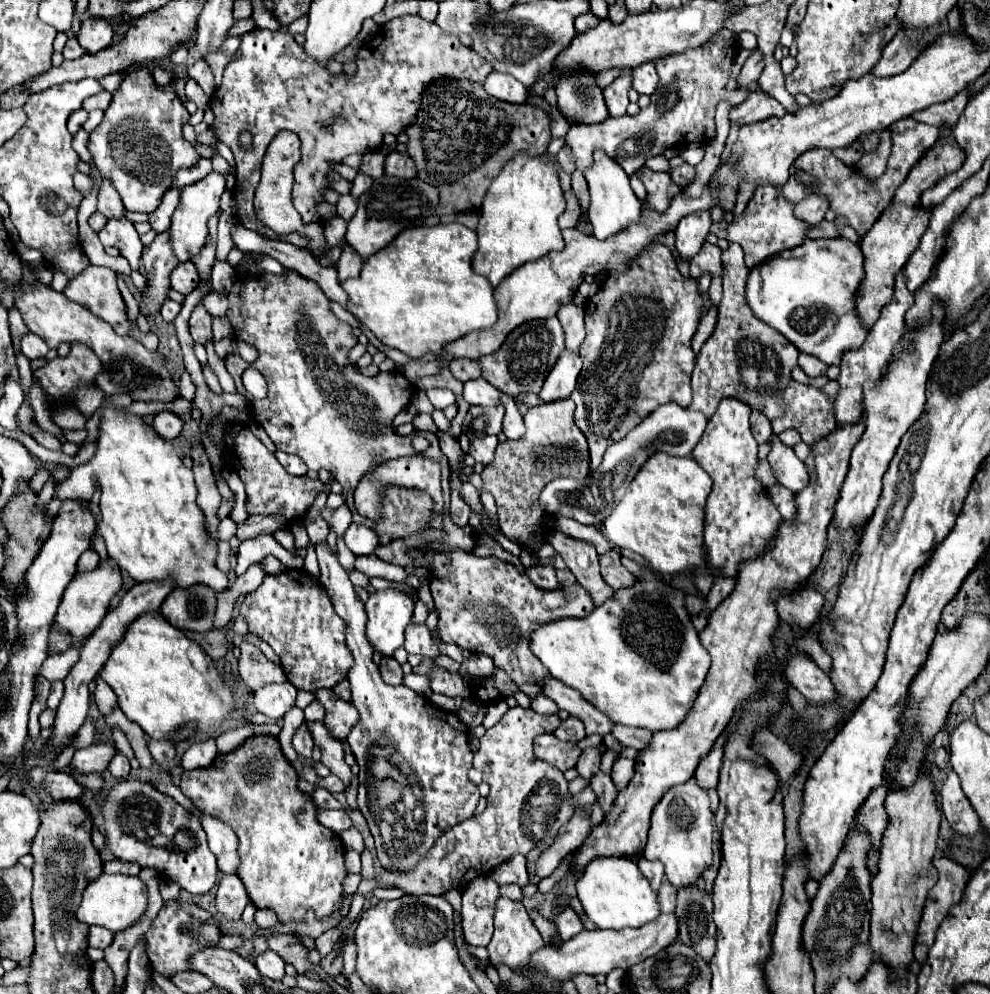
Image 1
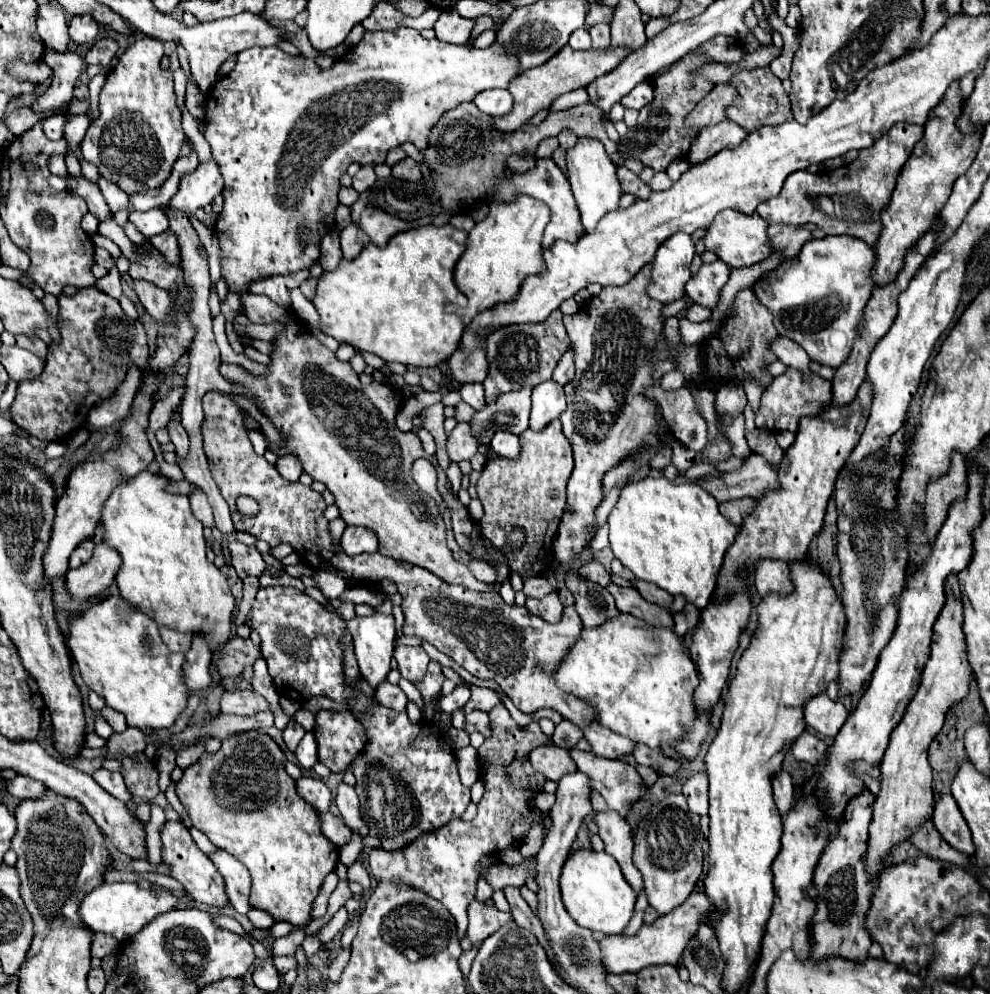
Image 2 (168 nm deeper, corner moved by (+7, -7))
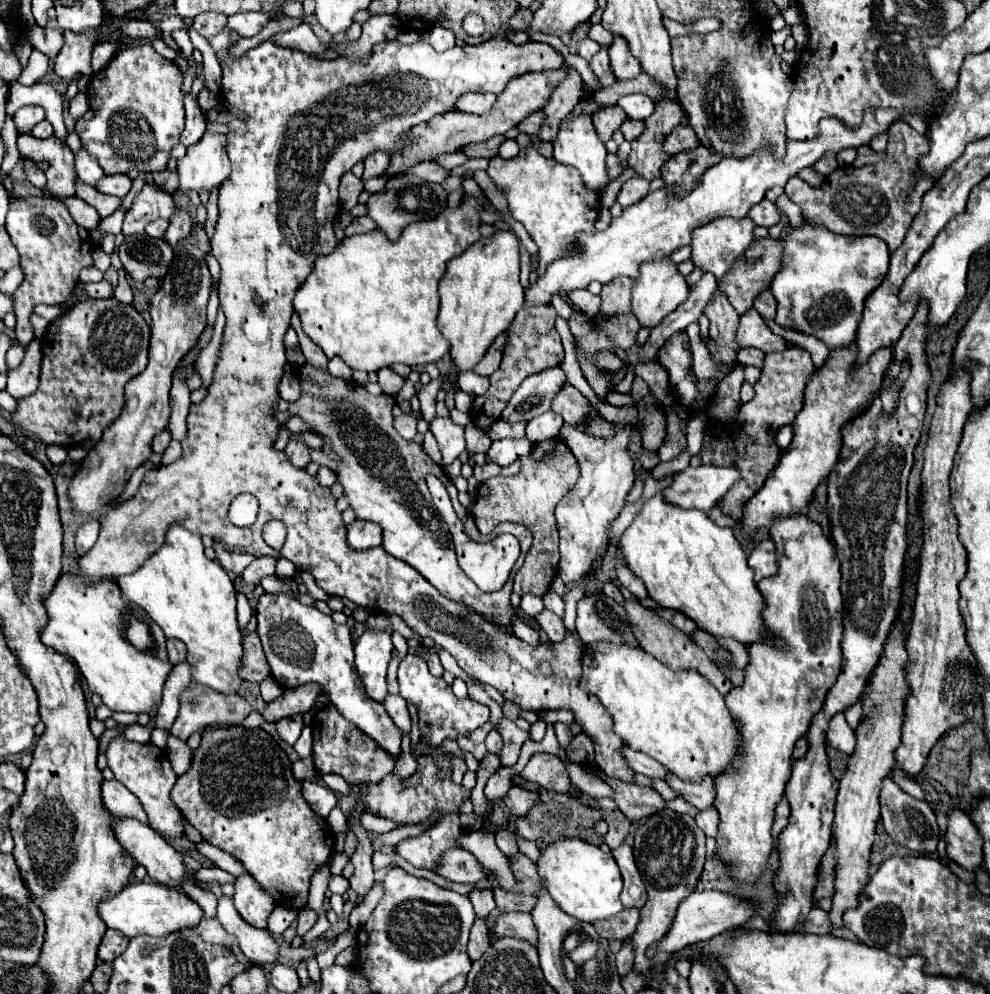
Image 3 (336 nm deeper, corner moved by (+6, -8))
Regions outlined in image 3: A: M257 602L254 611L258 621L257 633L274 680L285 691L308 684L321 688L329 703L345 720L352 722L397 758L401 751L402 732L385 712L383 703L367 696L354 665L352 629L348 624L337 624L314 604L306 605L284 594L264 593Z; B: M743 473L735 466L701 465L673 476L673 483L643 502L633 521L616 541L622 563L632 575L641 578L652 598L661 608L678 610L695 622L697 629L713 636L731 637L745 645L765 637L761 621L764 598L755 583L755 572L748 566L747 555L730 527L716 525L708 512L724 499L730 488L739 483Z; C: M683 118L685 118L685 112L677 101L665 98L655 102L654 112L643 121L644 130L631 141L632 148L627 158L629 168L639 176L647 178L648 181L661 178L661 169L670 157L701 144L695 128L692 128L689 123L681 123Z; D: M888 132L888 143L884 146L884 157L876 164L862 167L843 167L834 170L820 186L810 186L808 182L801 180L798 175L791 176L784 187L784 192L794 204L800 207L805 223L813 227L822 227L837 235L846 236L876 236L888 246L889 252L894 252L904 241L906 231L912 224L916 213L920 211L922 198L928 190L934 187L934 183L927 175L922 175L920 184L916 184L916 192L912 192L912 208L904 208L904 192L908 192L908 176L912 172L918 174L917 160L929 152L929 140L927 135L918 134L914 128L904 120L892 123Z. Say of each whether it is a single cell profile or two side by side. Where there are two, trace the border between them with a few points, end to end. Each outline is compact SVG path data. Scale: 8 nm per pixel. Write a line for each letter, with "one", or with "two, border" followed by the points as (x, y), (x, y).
A: one
B: two, border (663, 491), (663, 496), (672, 503), (685, 508), (702, 509), (707, 512)
C: two, border (681, 123), (678, 123), (664, 140), (663, 149), (671, 156)
D: one

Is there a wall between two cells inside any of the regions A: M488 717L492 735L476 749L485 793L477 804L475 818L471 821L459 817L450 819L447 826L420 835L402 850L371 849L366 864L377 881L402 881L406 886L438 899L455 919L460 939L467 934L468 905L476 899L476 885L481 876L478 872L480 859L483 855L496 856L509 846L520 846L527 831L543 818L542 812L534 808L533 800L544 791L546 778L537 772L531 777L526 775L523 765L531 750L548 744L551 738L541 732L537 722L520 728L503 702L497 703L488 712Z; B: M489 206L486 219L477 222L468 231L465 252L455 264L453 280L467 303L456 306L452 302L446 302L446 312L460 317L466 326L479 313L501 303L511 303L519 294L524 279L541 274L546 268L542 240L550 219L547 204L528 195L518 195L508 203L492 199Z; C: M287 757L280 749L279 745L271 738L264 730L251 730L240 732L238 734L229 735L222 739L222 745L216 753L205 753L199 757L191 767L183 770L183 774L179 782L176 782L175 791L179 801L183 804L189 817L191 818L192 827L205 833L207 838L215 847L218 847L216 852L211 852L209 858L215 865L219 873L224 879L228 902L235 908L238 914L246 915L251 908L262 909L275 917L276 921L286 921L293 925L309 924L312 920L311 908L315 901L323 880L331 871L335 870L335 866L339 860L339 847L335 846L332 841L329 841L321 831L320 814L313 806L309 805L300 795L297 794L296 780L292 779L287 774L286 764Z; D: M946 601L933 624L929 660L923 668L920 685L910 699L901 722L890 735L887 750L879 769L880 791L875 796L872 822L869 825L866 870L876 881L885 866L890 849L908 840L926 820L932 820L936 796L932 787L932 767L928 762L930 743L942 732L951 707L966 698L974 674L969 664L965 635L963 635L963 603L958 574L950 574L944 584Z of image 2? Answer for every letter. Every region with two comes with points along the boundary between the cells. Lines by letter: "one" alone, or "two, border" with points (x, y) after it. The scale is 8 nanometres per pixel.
A: one
B: one
C: two, border (218, 849), (223, 848), (229, 852), (248, 871), (251, 880), (249, 901), (252, 907)
D: one

